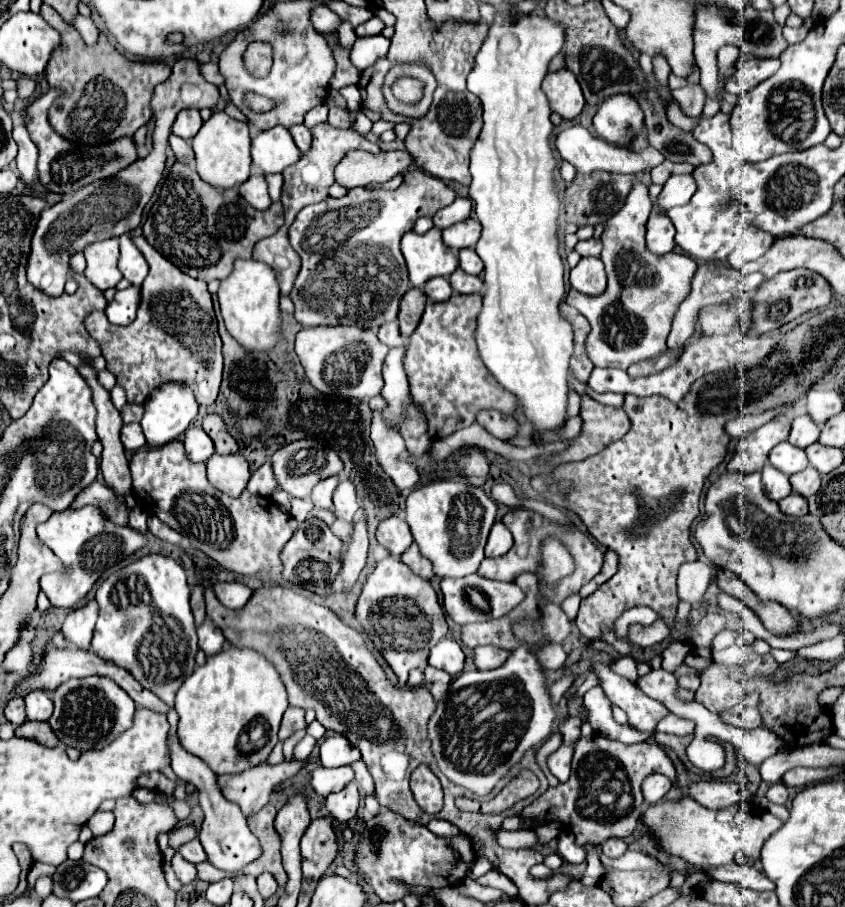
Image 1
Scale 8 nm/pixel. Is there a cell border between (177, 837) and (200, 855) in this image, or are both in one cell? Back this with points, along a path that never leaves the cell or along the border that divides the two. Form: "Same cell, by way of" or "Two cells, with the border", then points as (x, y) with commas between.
Two cells, with the border (178, 851), (178, 848), (180, 848), (180, 846), (187, 844), (188, 842), (190, 842), (190, 840), (193, 840), (194, 838), (198, 838)

